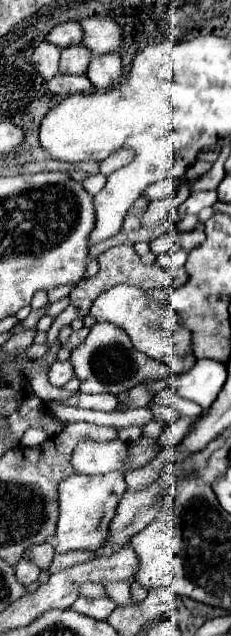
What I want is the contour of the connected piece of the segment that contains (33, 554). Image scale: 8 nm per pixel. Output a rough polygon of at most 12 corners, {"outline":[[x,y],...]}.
{"outline":[[50,543],[34,545],[26,557],[46,571],[52,565],[54,549]]}

